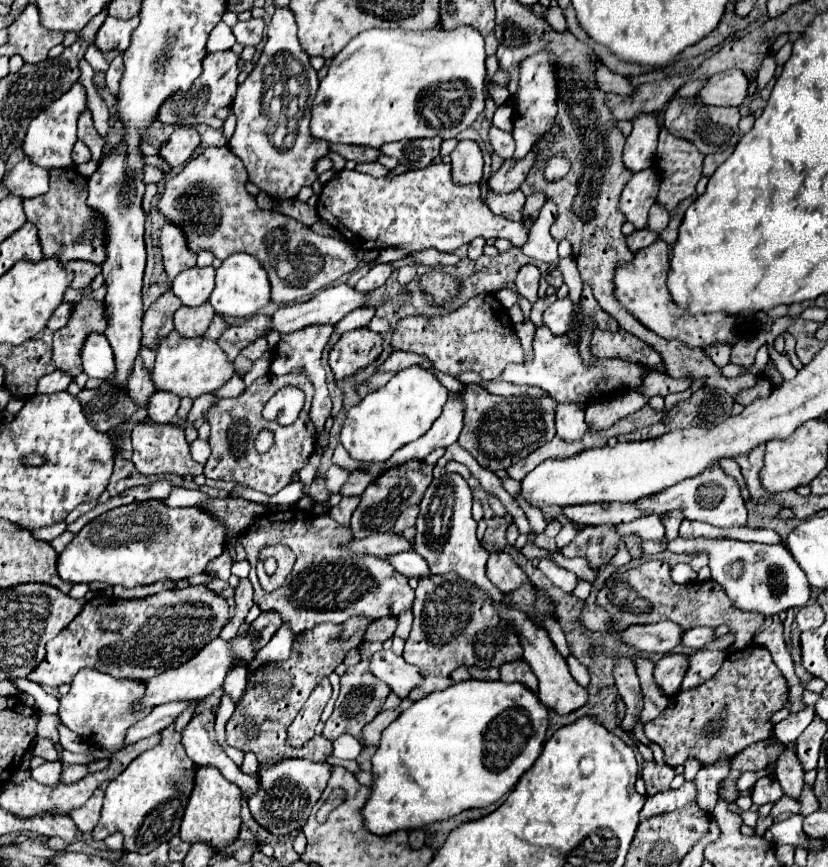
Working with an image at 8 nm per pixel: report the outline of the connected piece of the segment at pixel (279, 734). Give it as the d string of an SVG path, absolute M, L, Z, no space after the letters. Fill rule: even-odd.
M324 622L304 634L294 636L292 652L288 660L266 662L248 678L244 696L236 702L236 710L226 724L226 742L242 752L254 752L258 762L280 762L288 758L304 758L306 751L315 751L315 747L333 751L333 745L325 736L315 735L302 748L290 748L286 742L286 730L298 714L298 708L304 706L310 692L318 686L324 676L330 676L334 668L344 660L346 652L358 648L364 642L364 632L352 634L348 640L340 638L342 626Z

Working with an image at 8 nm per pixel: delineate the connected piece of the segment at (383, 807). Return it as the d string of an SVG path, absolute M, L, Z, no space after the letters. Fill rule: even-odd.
M466 680L460 684L454 684L442 692L432 692L428 696L424 696L422 700L414 702L408 710L404 710L398 720L392 722L392 726L386 728L386 732L380 738L380 744L372 756L372 776L374 782L370 786L370 794L368 800L362 808L362 818L364 818L364 828L380 838L390 836L398 830L420 830L426 828L434 822L442 822L448 820L460 812L466 812L468 808L486 808L490 804L494 804L496 800L500 800L506 792L510 792L514 788L514 784L518 782L518 778L536 762L536 758L542 752L542 742L546 736L546 728L548 728L548 714L550 710L544 708L544 704L540 702L540 698L534 692L528 692L528 688L524 688L522 684L504 684L502 680L496 682L484 682L484 680Z

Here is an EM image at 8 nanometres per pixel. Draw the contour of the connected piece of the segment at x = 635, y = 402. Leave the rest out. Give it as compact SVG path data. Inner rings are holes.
M624 392L612 396L608 400L598 400L596 404L588 404L586 408L586 424L596 430L610 428L612 422L620 420L620 416L628 416L628 412L636 412L642 404L648 404L648 396L636 392Z

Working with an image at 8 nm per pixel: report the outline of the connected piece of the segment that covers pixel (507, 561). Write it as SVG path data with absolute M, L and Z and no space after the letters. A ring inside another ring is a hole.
M492 552L490 554L490 558L486 562L486 574L488 574L490 582L496 584L496 588L500 592L516 590L520 584L528 582L526 574L514 564L510 554L506 554L506 552Z

